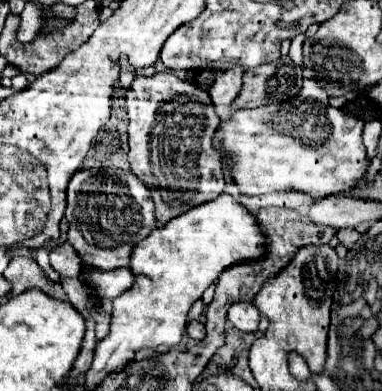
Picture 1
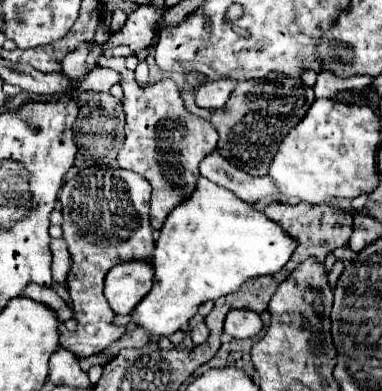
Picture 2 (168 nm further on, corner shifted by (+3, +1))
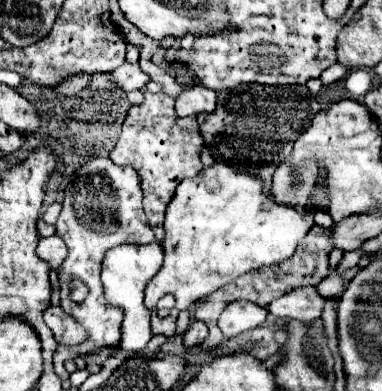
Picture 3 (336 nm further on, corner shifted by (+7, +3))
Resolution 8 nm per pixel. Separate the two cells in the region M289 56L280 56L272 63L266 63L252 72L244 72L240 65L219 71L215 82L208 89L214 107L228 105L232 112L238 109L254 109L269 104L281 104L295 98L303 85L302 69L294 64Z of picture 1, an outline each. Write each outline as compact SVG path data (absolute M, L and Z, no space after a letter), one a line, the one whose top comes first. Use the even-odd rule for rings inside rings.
M280 56L272 63L266 63L252 72L244 72L243 86L237 98L230 105L232 112L238 109L254 109L269 104L281 104L295 98L303 85L302 69L294 64L289 56Z
M240 65L219 71L216 74L215 82L208 89L208 95L211 98L214 107L217 105L228 105L237 98L243 86L244 69Z

